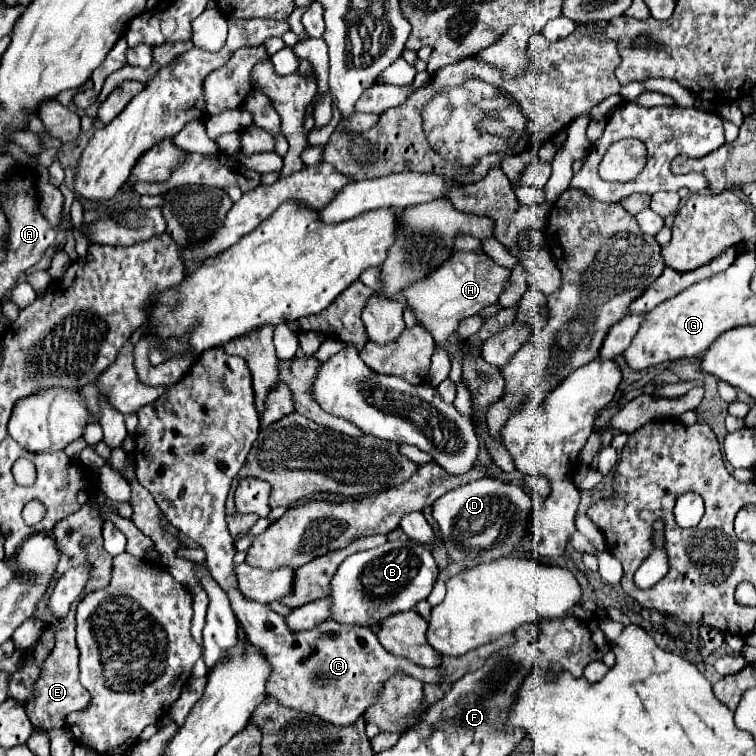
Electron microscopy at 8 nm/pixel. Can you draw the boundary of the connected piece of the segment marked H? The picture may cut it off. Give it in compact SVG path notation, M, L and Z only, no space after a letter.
M453 251L451 257L445 263L441 263L435 271L427 273L423 279L407 285L401 291L401 297L405 299L407 307L415 315L417 323L425 325L425 329L433 335L437 347L435 355L443 355L443 360L431 360L431 371L428 377L433 387L445 381L451 370L449 357L441 349L443 341L449 335L457 333L463 319L471 315L479 315L489 305L497 305L499 295L509 287L509 277L511 277L511 269L497 265L483 251Z

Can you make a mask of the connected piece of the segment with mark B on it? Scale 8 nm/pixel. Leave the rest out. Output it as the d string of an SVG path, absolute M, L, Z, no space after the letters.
M387 541L381 547L353 553L337 569L331 585L333 619L349 625L367 625L385 617L409 611L417 601L427 599L439 569L427 545L417 541Z

